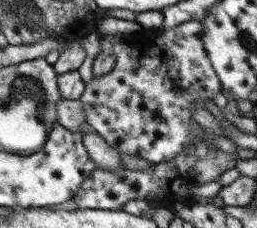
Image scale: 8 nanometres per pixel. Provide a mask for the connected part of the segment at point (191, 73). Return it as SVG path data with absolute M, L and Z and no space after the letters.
M187 21L182 22L179 26L174 28L161 28L162 32L157 32L152 28L142 28L136 35L129 35L127 38L123 37L123 42L110 40L111 36L101 36L100 46L102 52L110 52L114 58L113 68L103 76L93 76L92 79L85 84L81 96L78 98L82 102L82 107L84 110L84 117L89 124L93 127L95 133L97 133L103 140L114 148L119 154L134 154L139 158L144 158L150 163L155 164L157 162L167 162L173 157L177 156L188 150L192 140L199 138L197 134L196 122L191 118L192 110L196 104L198 106L204 106L205 101L203 100L213 100L213 97L217 92L220 92L220 84L216 74L213 72L212 66L210 65L209 59L207 58L204 46L201 40L201 21Z

